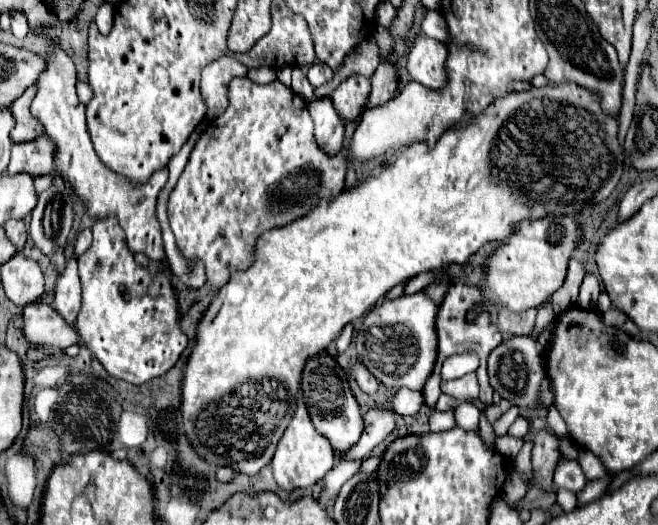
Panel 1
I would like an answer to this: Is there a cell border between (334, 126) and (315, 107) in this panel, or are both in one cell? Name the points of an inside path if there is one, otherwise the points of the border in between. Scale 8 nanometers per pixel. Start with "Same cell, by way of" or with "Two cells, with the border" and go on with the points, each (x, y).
Same cell, by way of (327, 115)

